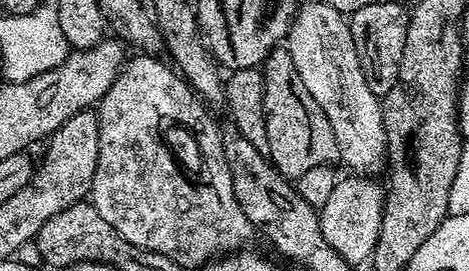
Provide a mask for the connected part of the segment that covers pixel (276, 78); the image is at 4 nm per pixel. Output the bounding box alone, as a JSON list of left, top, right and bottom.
[263,48,336,179]

